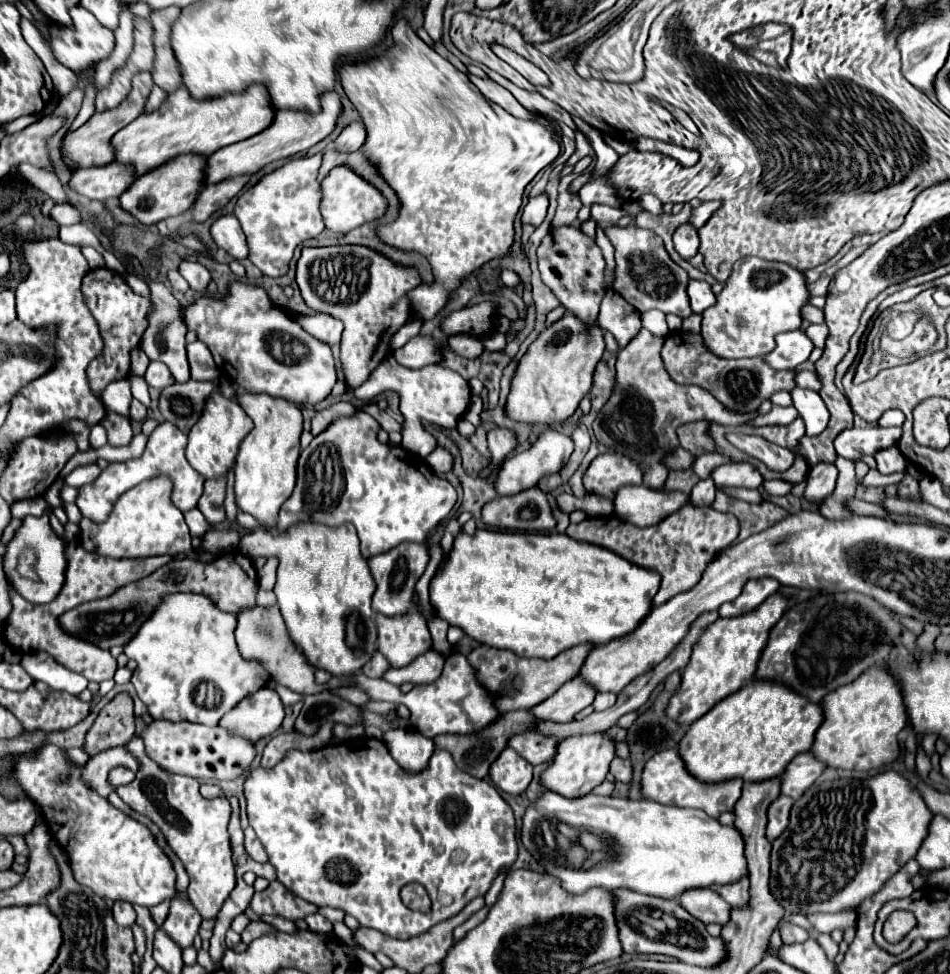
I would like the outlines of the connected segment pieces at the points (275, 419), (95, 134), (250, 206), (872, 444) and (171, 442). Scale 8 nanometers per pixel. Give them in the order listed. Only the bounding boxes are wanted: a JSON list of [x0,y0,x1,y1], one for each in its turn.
[[235,392,303,534],[59,72,153,172],[235,150,325,276],[835,428,901,460],[77,422,203,522]]

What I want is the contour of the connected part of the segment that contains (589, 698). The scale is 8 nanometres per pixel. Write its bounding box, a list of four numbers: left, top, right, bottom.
[531,678,595,722]

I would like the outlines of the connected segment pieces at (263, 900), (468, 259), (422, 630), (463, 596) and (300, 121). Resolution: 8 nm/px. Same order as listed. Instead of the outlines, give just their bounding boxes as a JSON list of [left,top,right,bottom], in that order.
[[249,880,317,920],[339,16,561,320],[377,610,431,668],[429,529,657,658],[203,92,343,186]]

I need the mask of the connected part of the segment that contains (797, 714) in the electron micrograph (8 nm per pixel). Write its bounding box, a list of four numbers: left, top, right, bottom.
[679,680,819,784]

